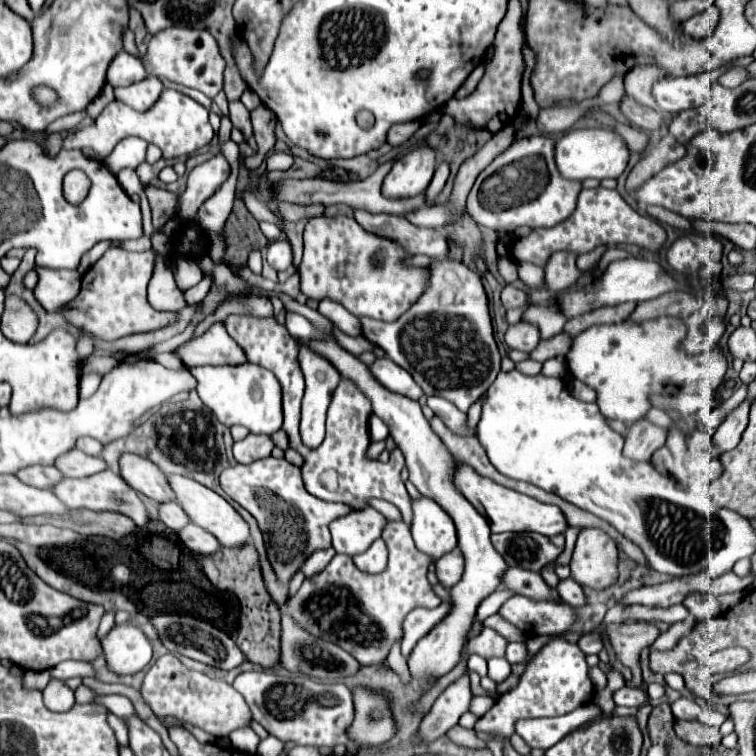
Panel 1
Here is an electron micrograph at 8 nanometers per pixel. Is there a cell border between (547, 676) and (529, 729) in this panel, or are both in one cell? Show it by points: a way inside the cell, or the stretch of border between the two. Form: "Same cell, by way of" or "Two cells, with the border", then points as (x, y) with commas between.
Two cells, with the border (514, 733), (514, 725), (520, 719), (561, 717), (569, 714), (569, 712), (574, 712), (579, 706), (591, 702)

